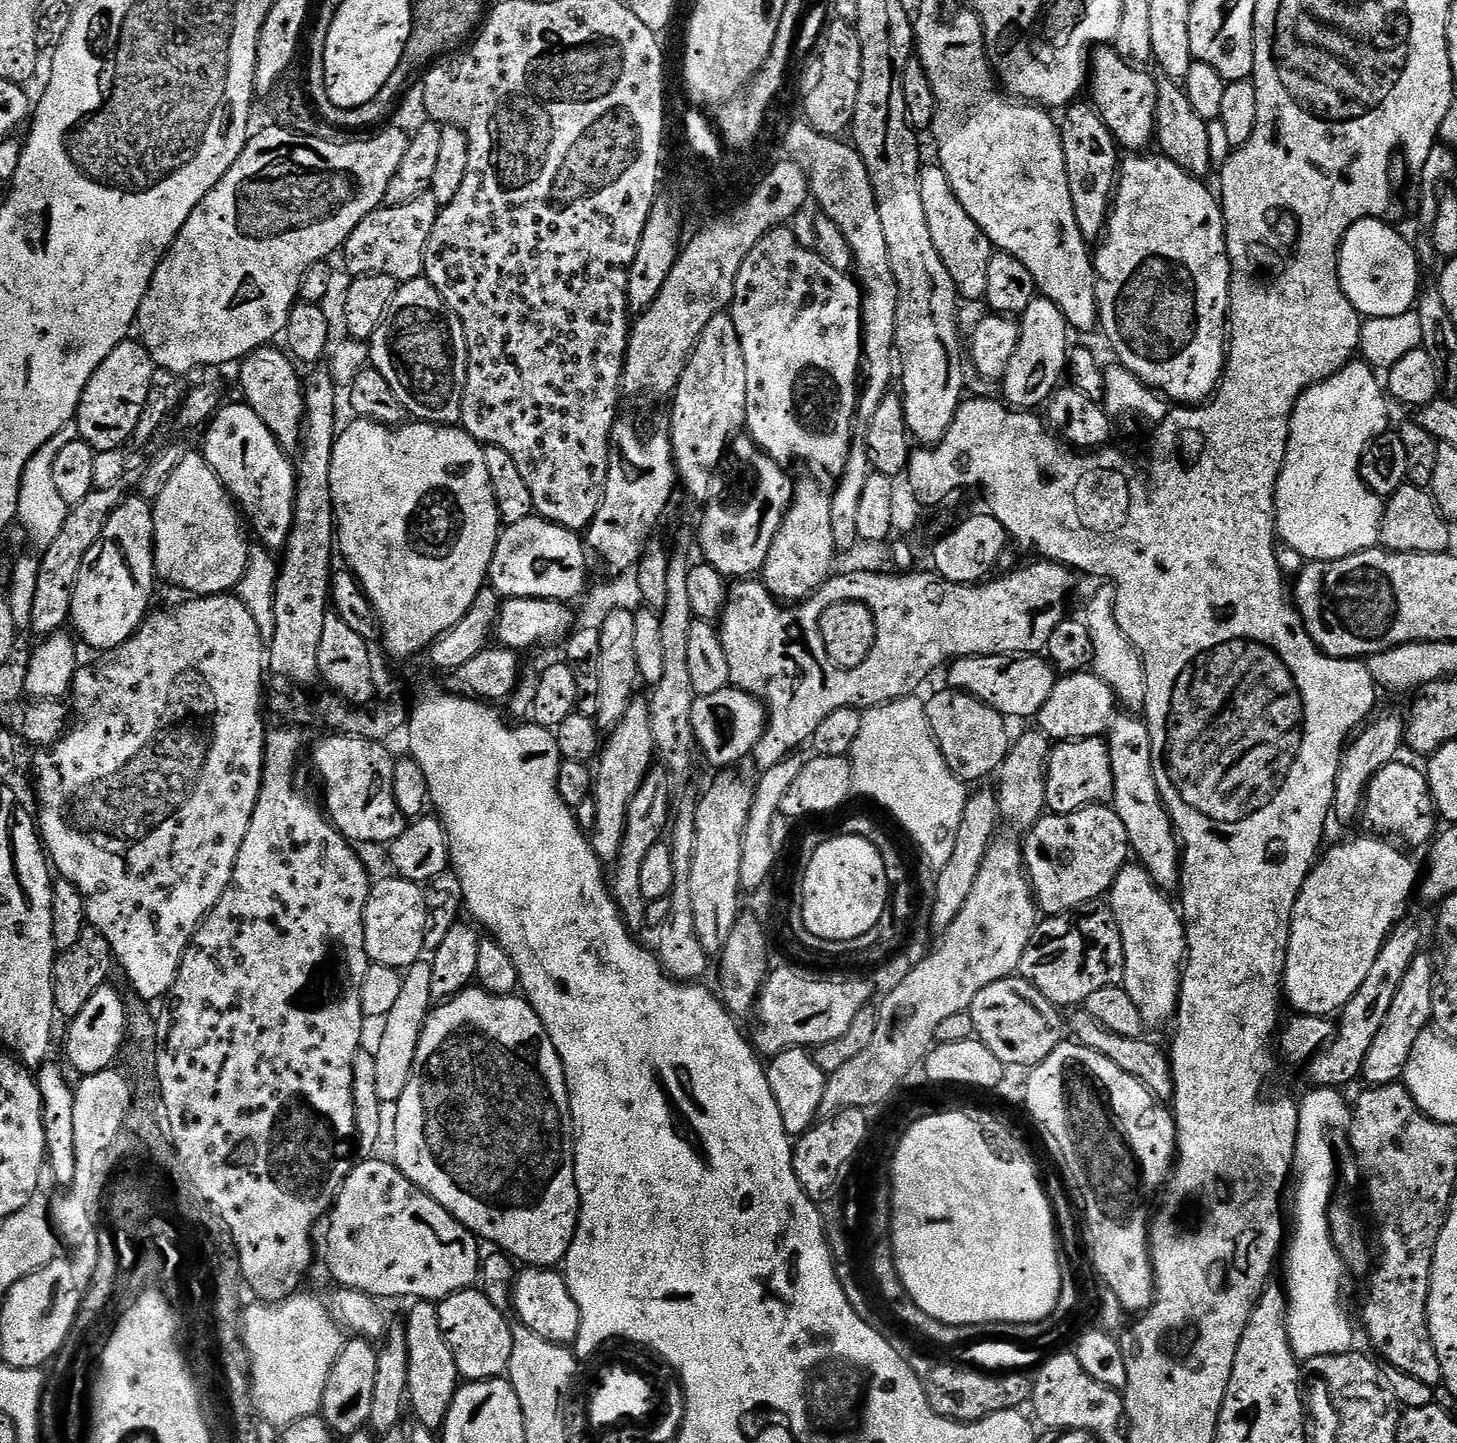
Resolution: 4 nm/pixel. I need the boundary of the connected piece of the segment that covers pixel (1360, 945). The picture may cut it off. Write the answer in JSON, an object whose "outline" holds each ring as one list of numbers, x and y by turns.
{"outline":[[1360,836,1357,840,1336,844,1329,852,1327,849,1308,873,1298,894,1292,911,1292,933,1288,939,1282,981,1283,999,1287,1007,1288,1004,1292,1007,1293,1013,1329,1018,1343,1013,1350,998,1354,998,1354,994,1358,994,1358,989,1362,987,1362,982,1366,982,1366,974,1370,974,1370,969,1374,967,1394,925,1405,915,1404,907,1412,892,1414,896,1417,891,1416,868,1412,865,1411,858,1403,852,1405,849,1395,848,1394,845,1387,844,1392,843,1387,839,1372,836]]}

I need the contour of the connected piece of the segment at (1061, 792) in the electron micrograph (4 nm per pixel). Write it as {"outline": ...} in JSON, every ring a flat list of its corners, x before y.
{"outline":[[1103,739,1065,740,1051,749,1048,758,1048,799,1049,813,1066,815,1079,808,1111,801,1114,794,1114,774,1110,750]]}

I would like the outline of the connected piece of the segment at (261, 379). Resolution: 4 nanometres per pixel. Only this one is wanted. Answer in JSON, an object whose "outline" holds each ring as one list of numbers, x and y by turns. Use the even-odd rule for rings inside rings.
{"outline":[[265,346,251,352,249,356,239,361,240,388,244,391,243,399,266,422,266,430,274,434,285,452,295,453,302,444,306,427,304,414,304,386,302,376,296,373,297,365,287,351,279,352,276,346],[293,364,293,365,292,365]]}

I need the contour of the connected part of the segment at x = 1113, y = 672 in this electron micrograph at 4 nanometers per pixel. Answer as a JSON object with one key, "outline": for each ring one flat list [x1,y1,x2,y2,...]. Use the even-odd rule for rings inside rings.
{"outline":[[1107,586,1088,604,1088,616,1086,623,1089,628,1090,638,1093,640,1093,660,1091,671,1095,672,1106,686,1112,688,1117,701,1124,704,1129,713,1143,713,1146,706,1146,670,1144,669,1144,659,1140,657,1139,650,1126,638,1126,634,1118,626,1116,617,1116,590,1115,587]]}

